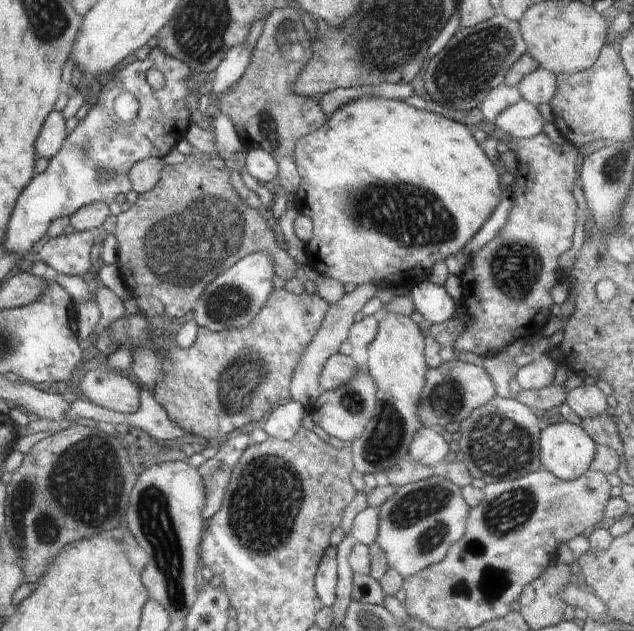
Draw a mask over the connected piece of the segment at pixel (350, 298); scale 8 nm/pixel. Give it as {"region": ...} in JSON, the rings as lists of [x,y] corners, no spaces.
{"region":[[[372,284],[357,286],[355,291],[346,293],[343,295],[343,299],[339,299],[337,303],[328,305],[319,332],[313,337],[312,343],[304,349],[298,371],[290,386],[290,399],[300,402],[305,405],[307,409],[317,405],[318,396],[321,393],[318,378],[323,370],[325,361],[327,361],[332,354],[339,353],[341,344],[348,339],[348,332],[355,323],[354,320],[357,312],[360,312],[370,299],[381,293],[383,293],[383,290]]]}

